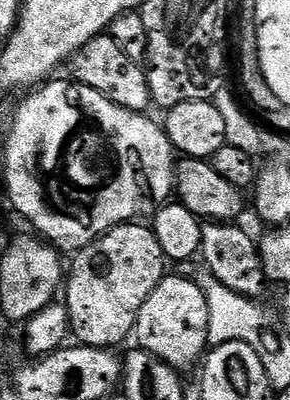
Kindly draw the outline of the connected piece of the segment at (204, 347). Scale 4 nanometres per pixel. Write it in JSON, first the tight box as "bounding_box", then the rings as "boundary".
{"bounding_box":[133,274,209,370],"boundary":[[[168,274],[163,281],[145,298],[145,306],[137,314],[133,333],[138,347],[161,358],[170,368],[186,370],[200,363],[209,348],[209,302],[203,287],[187,276]]]}

